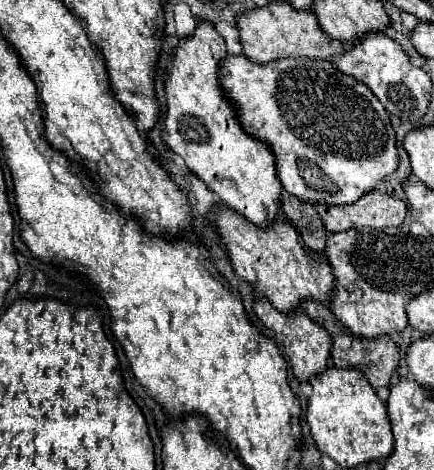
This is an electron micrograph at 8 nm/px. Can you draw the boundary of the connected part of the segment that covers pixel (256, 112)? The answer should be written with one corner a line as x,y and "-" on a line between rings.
228,55
220,63
218,81
224,97
234,105
242,129
270,147
276,159
276,175
284,191
302,201
350,205
398,167
396,137
384,105
364,83
340,73
332,61
286,57
256,65
244,55

